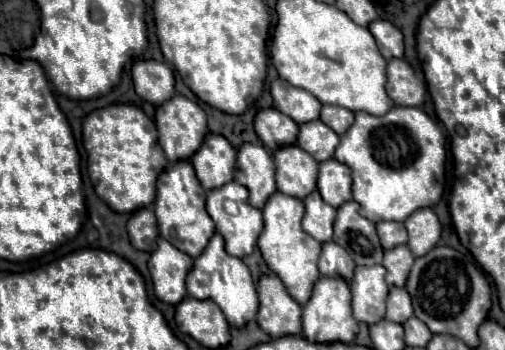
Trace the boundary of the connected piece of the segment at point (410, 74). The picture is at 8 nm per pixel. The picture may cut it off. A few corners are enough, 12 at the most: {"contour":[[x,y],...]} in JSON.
{"contour":[[405,59],[387,63],[395,105],[421,107],[427,87]]}

